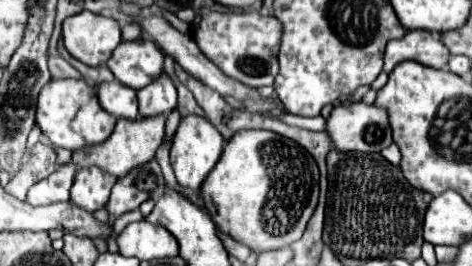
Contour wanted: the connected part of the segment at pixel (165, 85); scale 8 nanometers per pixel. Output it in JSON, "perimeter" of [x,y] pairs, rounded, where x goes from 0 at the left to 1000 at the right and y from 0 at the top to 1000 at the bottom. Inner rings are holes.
{"perimeter":[[[341,282],[333,312],[320,312],[316,327],[303,327],[290,342],[294,365],[294,432],[299,440],[333,440],[333,432],[358,432],[375,410],[375,342],[367,305],[354,282]]]}

